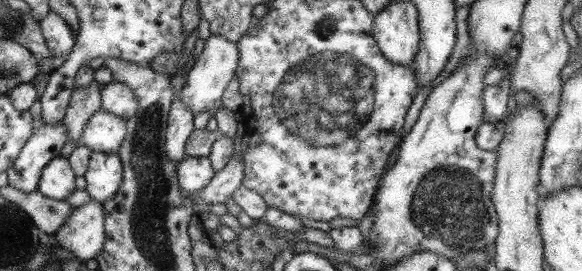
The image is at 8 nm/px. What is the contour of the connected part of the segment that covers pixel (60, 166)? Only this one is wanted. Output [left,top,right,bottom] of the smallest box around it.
[37,155,75,201]

